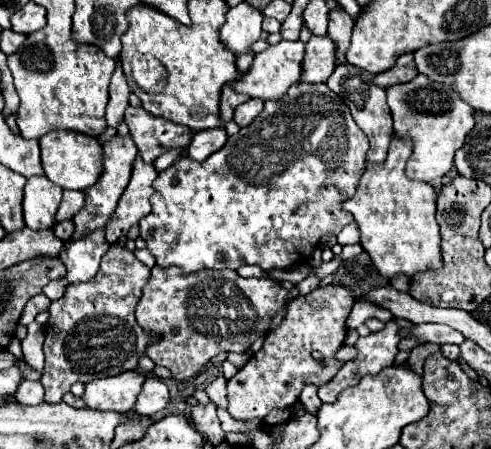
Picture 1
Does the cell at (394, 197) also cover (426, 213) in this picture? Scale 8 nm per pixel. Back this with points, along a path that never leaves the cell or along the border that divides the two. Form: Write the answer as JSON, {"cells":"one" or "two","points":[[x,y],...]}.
{"cells":"one","points":[[410,202]]}

